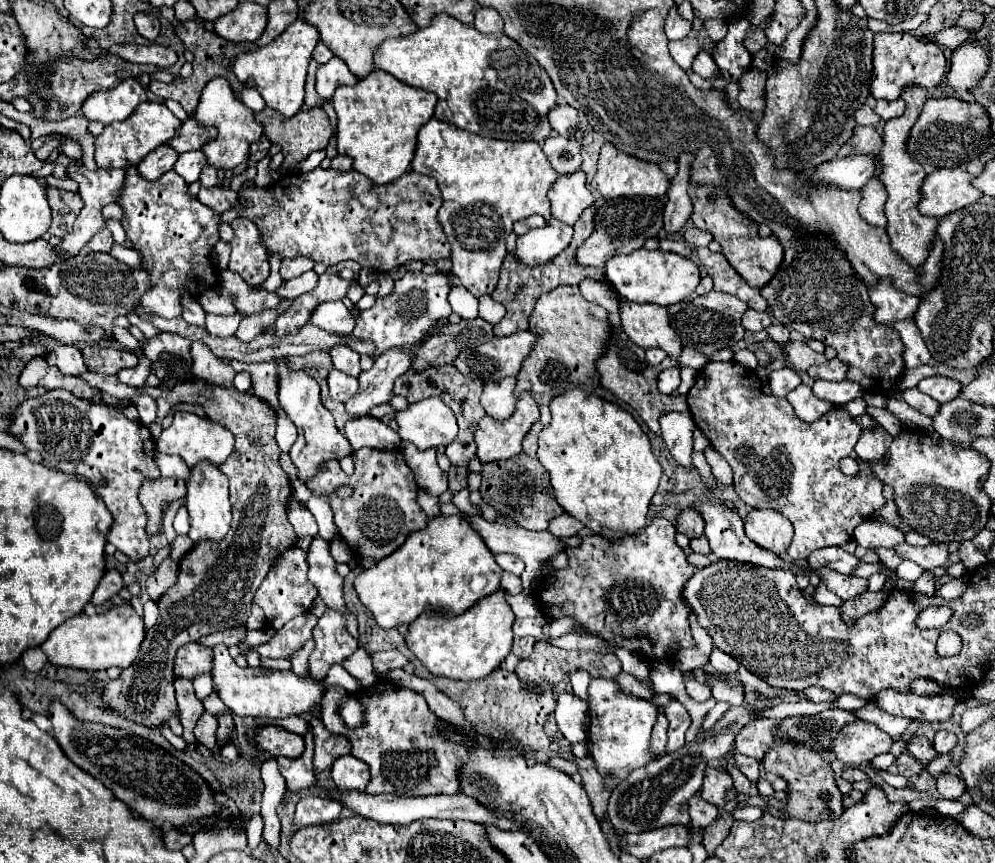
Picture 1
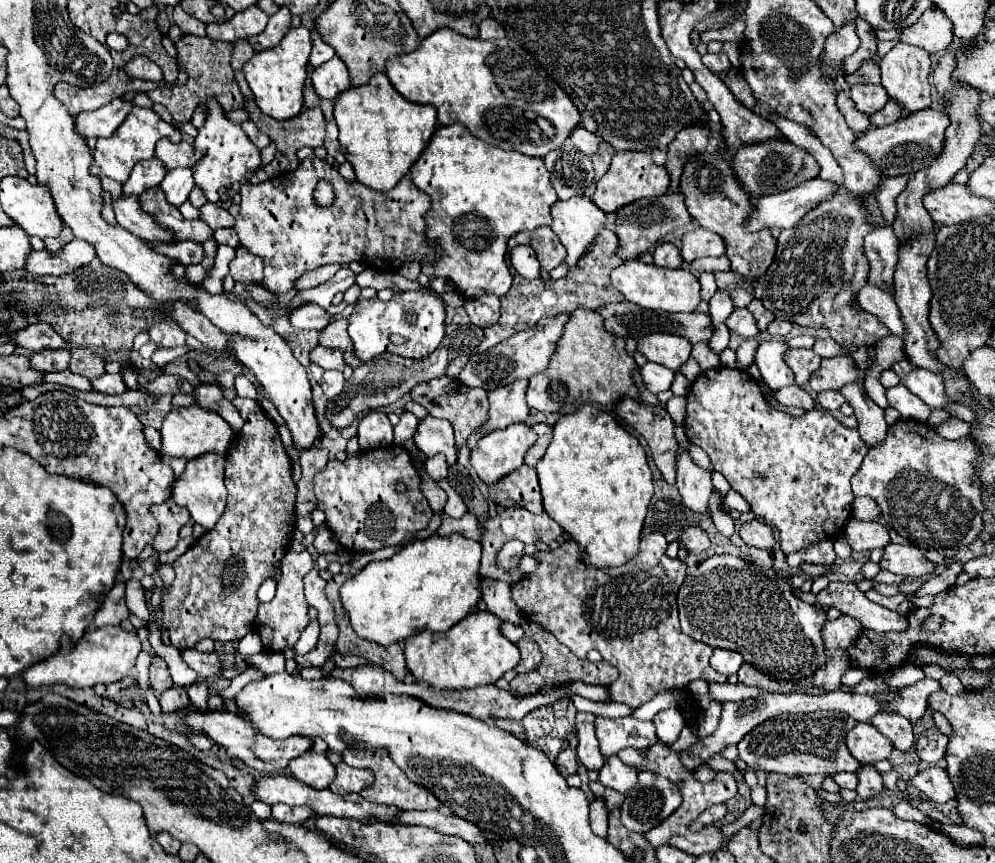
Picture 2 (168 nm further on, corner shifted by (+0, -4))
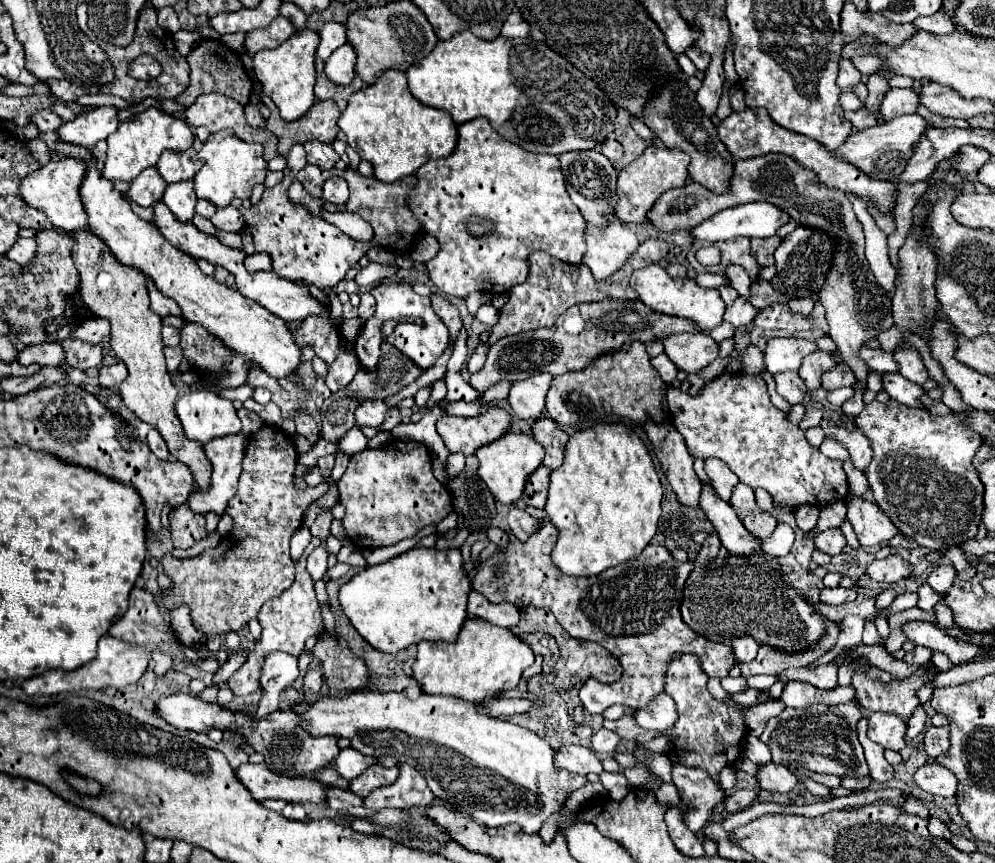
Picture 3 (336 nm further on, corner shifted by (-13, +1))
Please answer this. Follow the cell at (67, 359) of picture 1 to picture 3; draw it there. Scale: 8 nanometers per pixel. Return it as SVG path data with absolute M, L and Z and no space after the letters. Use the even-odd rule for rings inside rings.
M57 342L27 346L17 352L17 362L23 366L29 366L33 362L37 362L41 366L59 366L63 360L65 360L63 348Z

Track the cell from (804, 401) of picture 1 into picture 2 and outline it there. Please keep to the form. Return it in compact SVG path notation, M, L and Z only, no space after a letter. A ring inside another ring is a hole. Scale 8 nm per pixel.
M798 385L778 389L778 391L774 391L774 395L786 407L800 407L804 411L810 411L816 405L816 401L810 397L810 393L806 389L802 389L802 387L798 387Z

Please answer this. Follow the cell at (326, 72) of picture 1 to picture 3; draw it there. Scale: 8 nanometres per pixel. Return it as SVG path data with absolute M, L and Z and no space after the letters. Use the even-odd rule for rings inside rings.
M347 42L347 44L343 44L343 48L337 48L327 58L325 74L335 84L351 84L351 80L355 76L355 60L357 60L357 54L355 54L353 46Z

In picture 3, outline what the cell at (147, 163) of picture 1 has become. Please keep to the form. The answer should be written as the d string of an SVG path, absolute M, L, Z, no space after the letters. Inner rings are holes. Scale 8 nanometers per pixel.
M147 168L131 182L131 186L123 194L123 198L147 208L147 206L161 202L165 188L167 188L167 184L163 178L159 178L157 168Z

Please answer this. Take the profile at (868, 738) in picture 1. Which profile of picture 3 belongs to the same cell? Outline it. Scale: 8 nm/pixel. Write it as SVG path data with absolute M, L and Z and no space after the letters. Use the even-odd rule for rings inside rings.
M871 712L867 736L889 750L901 750L905 746L905 728L907 724L895 714Z

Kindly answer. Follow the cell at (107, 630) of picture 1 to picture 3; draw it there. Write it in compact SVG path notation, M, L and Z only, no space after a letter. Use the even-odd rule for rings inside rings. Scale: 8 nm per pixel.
M103 636L99 640L99 650L97 650L97 658L77 670L71 672L63 672L63 670L49 670L41 676L29 678L21 682L21 688L27 696L55 696L55 694L63 694L63 692L73 692L73 690L103 690L107 686L113 688L125 688L129 684L135 684L143 672L147 670L147 664L151 660L151 652L147 652L141 646L133 646L127 642L121 642L113 636Z

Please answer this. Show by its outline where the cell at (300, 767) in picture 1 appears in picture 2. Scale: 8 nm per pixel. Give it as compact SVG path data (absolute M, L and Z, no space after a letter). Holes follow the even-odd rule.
M306 751L302 757L290 761L290 773L298 781L312 785L314 789L326 789L334 779L334 765L322 753Z

